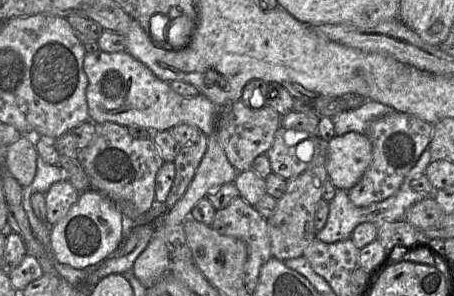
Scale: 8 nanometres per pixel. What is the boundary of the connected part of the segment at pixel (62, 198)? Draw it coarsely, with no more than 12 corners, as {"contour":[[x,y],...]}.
{"contour":[[68,180],[45,194],[46,222],[53,226],[78,201]]}

